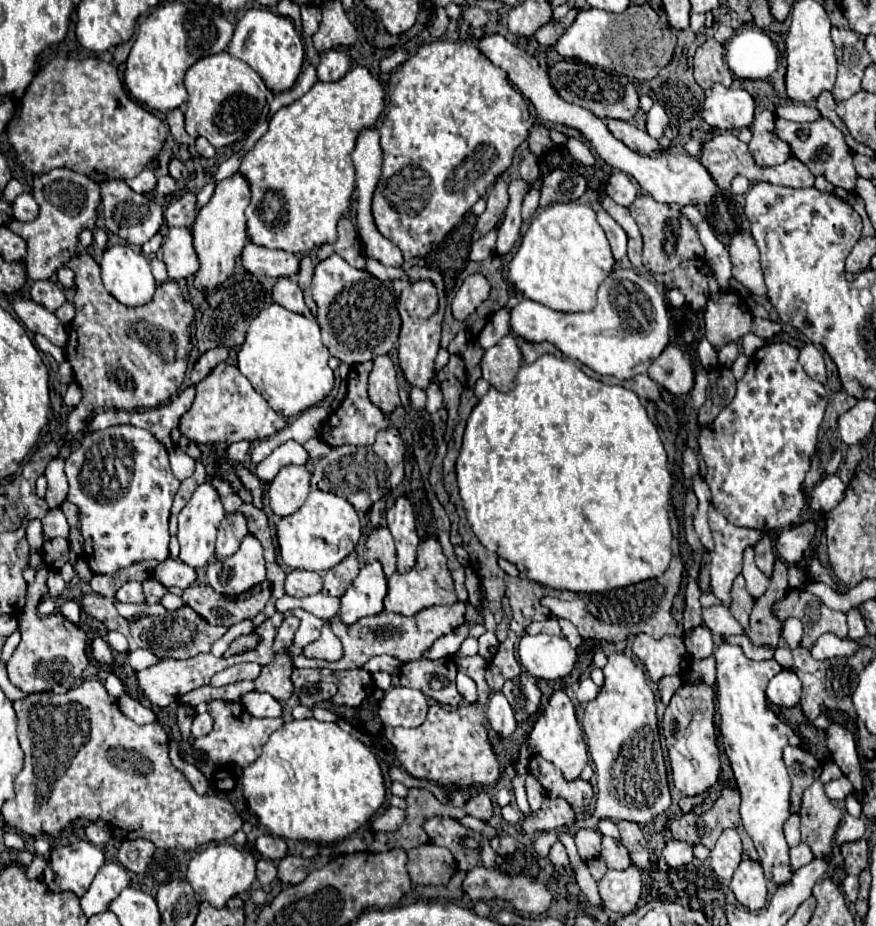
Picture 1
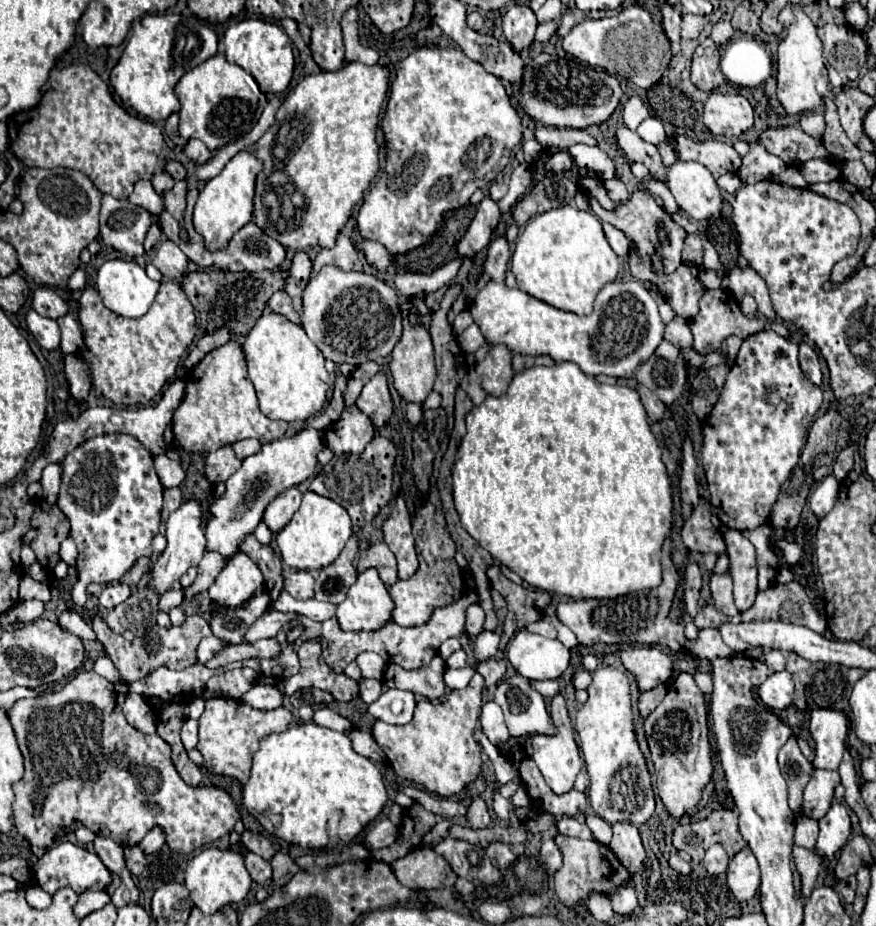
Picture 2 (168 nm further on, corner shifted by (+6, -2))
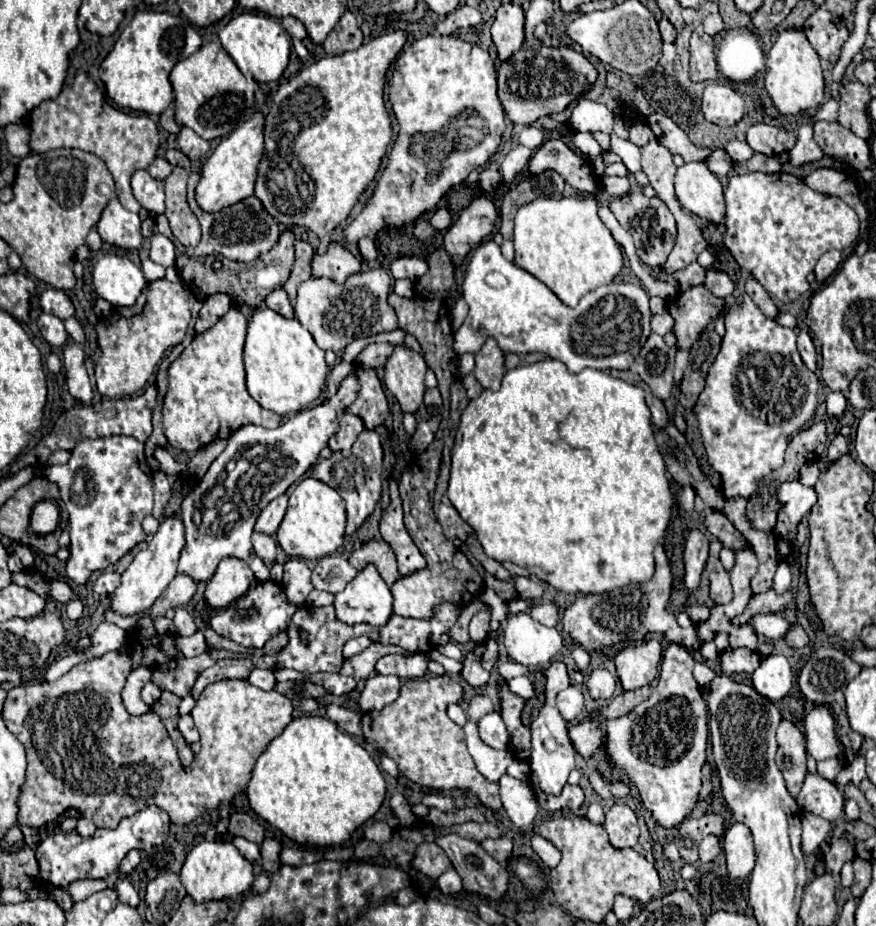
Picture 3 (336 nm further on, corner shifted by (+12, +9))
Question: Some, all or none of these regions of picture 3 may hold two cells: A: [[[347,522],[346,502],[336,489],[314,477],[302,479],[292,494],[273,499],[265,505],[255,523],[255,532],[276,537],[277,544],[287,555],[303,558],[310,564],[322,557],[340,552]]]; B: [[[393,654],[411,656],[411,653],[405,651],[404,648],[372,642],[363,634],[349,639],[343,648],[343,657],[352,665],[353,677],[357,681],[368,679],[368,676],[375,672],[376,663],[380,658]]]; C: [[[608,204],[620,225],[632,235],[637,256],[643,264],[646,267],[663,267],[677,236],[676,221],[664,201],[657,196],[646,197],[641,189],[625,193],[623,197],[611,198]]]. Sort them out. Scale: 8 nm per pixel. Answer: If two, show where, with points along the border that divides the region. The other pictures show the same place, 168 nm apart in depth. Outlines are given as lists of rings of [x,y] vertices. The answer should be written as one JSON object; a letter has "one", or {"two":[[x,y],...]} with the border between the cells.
{"A":{"two":[[289,496],[283,518],[274,533],[275,536]]},"B":{"two":[[373,642],[362,651],[350,656],[347,660]]},"C":"one"}

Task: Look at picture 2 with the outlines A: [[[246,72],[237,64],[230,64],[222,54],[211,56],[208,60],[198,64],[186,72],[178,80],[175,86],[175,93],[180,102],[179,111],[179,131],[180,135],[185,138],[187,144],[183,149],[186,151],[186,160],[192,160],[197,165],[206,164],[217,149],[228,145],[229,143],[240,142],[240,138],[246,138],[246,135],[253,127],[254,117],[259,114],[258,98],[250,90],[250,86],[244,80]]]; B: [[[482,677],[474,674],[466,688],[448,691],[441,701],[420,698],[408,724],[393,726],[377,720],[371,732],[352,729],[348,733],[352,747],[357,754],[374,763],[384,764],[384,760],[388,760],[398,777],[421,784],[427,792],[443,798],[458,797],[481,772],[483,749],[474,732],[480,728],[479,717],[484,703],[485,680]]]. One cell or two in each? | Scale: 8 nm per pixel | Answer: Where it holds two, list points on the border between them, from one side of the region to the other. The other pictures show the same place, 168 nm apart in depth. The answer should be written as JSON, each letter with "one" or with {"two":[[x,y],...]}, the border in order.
{"A":{"two":[[186,140],[196,137],[213,152]]},"B":{"two":[[371,732],[373,739],[383,751],[386,759]]}}

